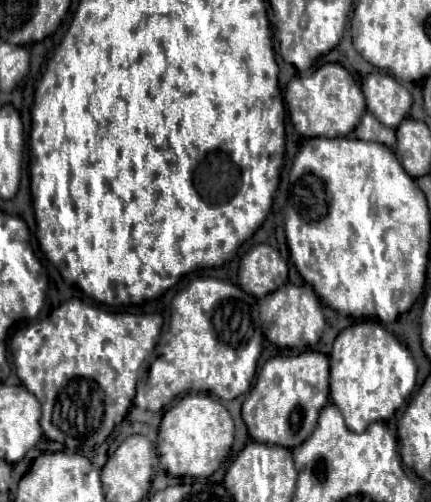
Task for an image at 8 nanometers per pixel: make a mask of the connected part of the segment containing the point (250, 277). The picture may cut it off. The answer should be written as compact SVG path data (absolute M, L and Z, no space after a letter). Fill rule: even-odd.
M256 244L238 266L238 284L244 292L262 298L288 279L287 262L268 244Z

